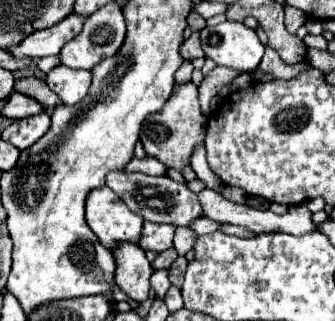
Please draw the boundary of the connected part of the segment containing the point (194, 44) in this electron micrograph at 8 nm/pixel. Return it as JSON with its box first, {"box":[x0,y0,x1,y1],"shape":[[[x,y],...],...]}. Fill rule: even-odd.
{"box":[179,33,205,61],"shape":[[[193,33],[189,39],[185,39],[183,45],[181,45],[181,49],[179,49],[179,53],[181,53],[181,57],[185,61],[193,61],[197,57],[205,57],[203,49],[199,45],[199,33]]]}

